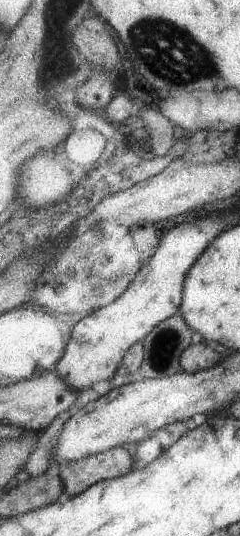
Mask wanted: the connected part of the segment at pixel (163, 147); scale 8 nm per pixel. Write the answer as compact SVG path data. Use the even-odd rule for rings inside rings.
M148 106L140 110L141 122L145 124L157 156L166 156L171 147L175 145L175 124L163 115L159 109L151 109Z

